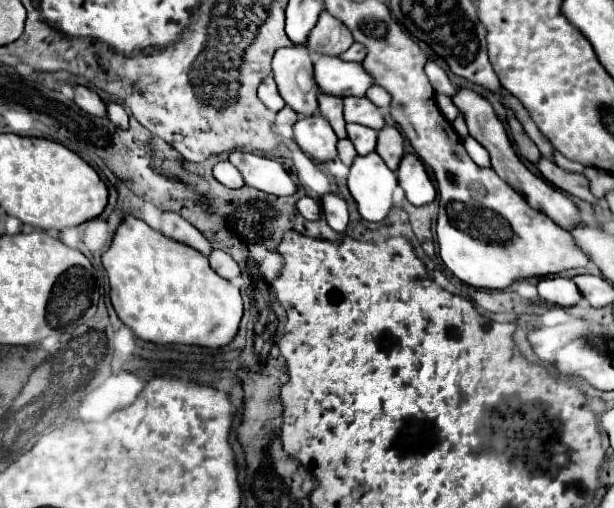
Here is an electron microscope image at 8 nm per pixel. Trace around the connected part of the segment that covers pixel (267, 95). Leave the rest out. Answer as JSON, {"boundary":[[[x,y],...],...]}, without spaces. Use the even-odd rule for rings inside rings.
{"boundary":[[[267,76],[267,78],[261,82],[261,86],[259,86],[259,98],[261,98],[261,102],[263,102],[269,110],[273,110],[273,112],[279,112],[279,110],[285,106],[285,100],[279,96],[277,84],[275,84],[275,80],[273,80],[271,76]]]}

